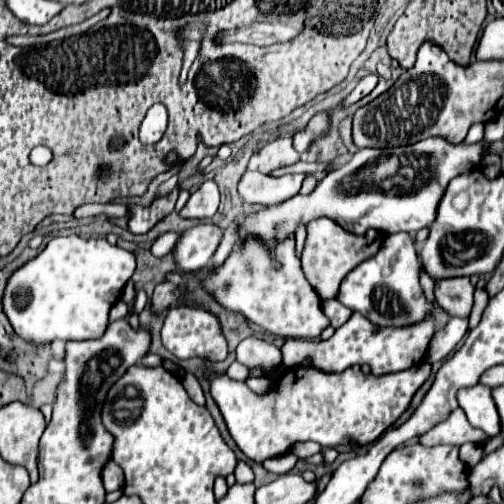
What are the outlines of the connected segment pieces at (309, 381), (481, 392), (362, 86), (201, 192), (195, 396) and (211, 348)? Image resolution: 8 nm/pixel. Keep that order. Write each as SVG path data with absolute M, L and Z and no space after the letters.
M450 319L448 325L440 333L436 333L430 341L430 347L426 353L426 359L430 363L422 361L416 367L410 367L408 371L398 371L398 373L382 375L382 377L362 373L360 367L348 367L342 373L324 373L314 367L292 367L276 381L276 389L266 395L256 395L244 382L230 379L226 373L210 373L210 375L206 373L206 379L210 385L210 395L216 401L232 439L236 441L236 445L246 457L258 463L262 463L268 457L288 453L288 449L296 441L316 441L322 447L336 447L344 443L346 437L352 437L360 445L370 445L376 439L380 439L380 435L386 429L390 429L396 423L396 419L410 407L416 391L428 381L432 363L442 363L456 349L460 339L466 335L466 329L468 329L468 319Z
M488 385L466 387L458 391L458 403L464 409L472 427L482 429L488 437L500 435L500 415L492 399L492 389Z
M366 75L366 77L362 77L360 81L358 81L358 85L354 87L354 91L348 95L348 97L344 97L342 101L340 101L340 107L350 107L352 103L358 103L362 97L366 97L374 87L378 85L378 75Z
M208 179L196 189L186 203L186 207L180 211L180 217L184 219L208 219L218 211L220 203L220 189L214 179Z
M186 373L182 378L182 384L189 397L198 405L204 405L206 402L204 391L199 380L192 373Z
M172 307L164 319L162 344L178 359L202 357L208 361L220 362L224 361L229 354L228 343L222 335L222 325L218 317L200 307Z

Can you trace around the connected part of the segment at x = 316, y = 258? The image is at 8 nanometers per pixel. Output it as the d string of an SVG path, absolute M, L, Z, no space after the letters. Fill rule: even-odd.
M318 219L308 225L308 237L302 251L302 271L320 299L336 297L340 281L362 261L372 257L382 245L382 235L378 231L368 231L364 237L348 235L342 227L336 227L330 219Z

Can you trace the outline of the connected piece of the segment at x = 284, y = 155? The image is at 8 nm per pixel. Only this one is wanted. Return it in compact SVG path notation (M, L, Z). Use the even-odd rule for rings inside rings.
M278 137L276 141L266 145L262 151L258 151L250 159L248 169L268 175L280 167L288 167L288 165L294 165L298 161L300 161L300 153L294 149L292 139L290 137Z

